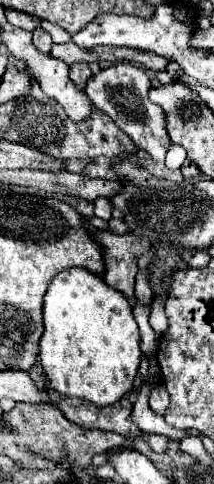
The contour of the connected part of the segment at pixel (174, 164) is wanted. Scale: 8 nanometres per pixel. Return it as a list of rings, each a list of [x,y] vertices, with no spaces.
[[[171,146],[169,150],[167,150],[167,158],[165,158],[165,166],[169,168],[169,170],[179,170],[181,166],[183,166],[183,162],[185,162],[185,148],[183,146]]]

